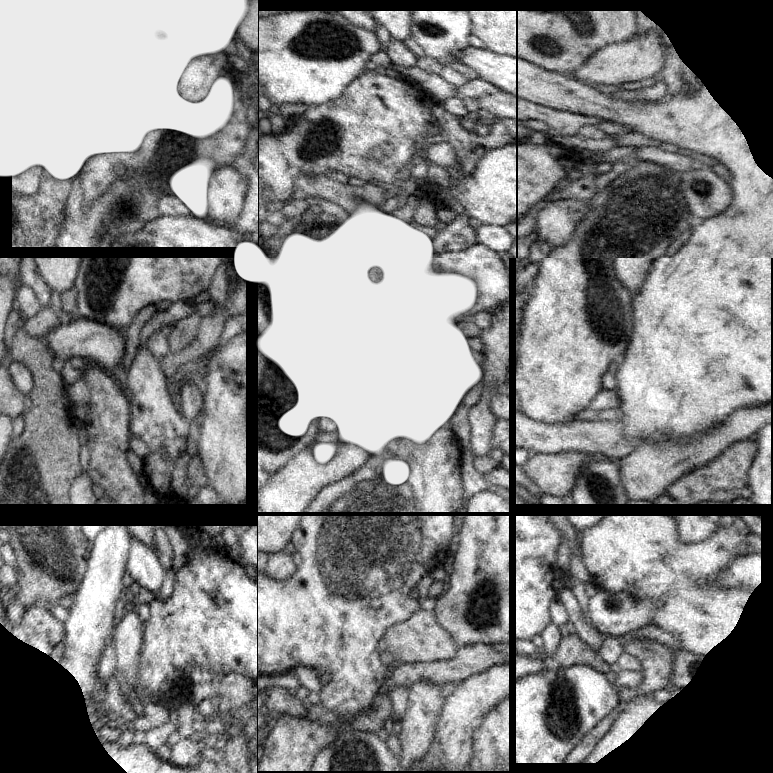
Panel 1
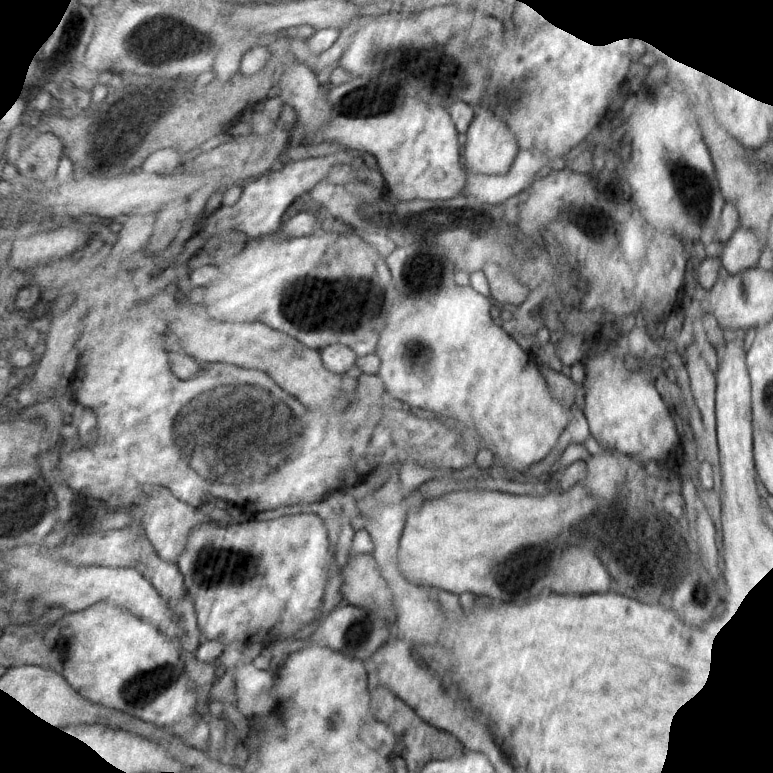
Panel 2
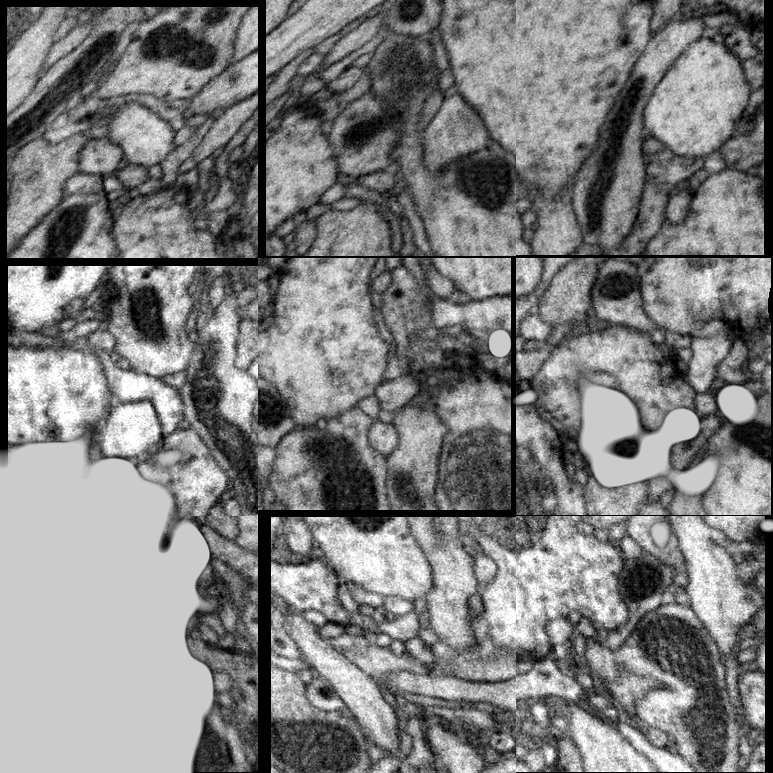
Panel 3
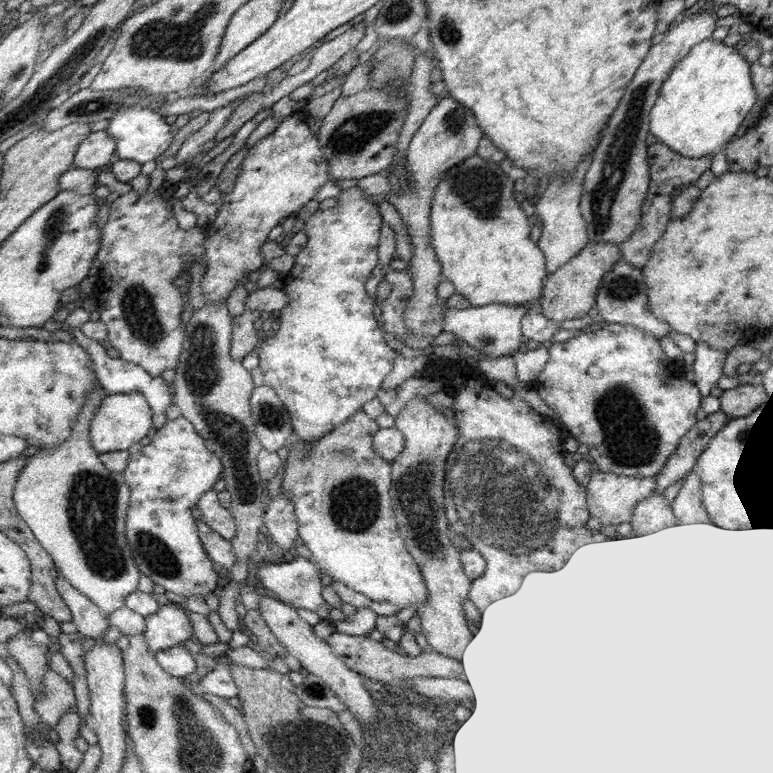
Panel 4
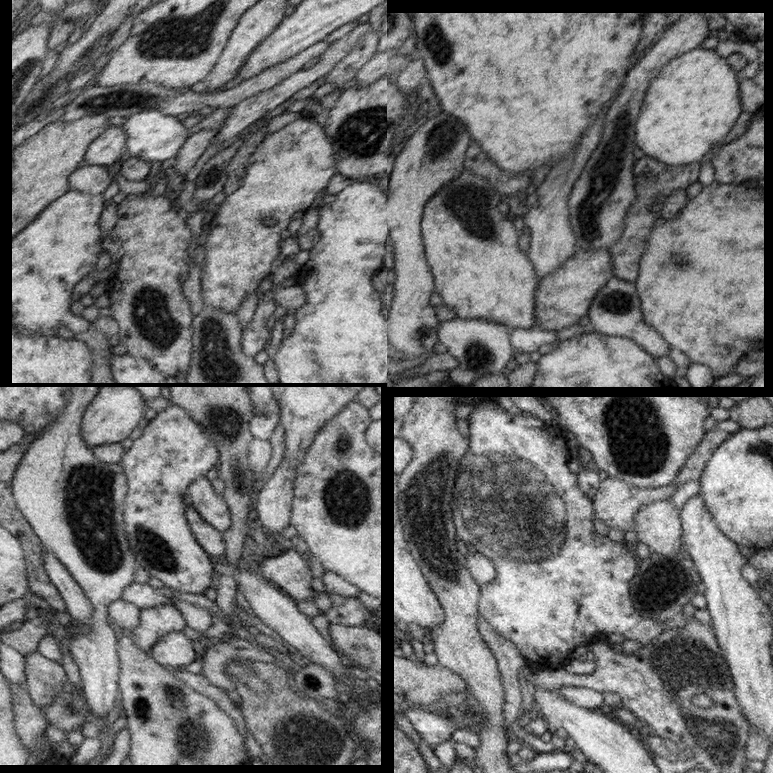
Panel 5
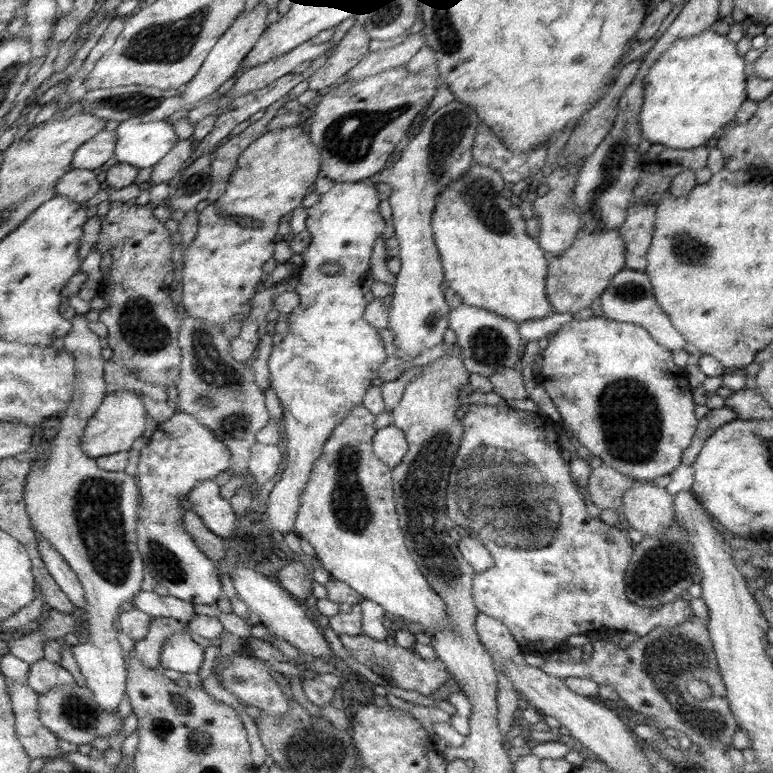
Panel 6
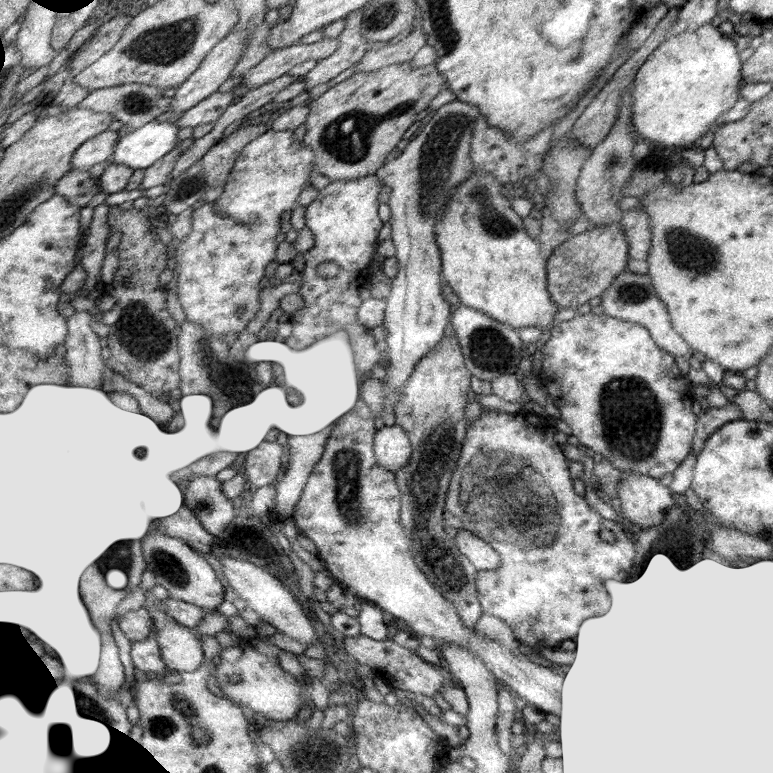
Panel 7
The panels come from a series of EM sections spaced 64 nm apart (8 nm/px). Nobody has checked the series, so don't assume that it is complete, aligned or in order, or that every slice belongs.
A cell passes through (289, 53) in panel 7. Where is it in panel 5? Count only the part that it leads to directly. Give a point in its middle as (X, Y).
(120, 101)

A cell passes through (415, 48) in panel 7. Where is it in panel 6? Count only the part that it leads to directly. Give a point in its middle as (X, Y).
(376, 62)

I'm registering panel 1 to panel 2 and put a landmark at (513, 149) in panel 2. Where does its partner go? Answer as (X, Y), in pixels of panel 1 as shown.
(225, 169)

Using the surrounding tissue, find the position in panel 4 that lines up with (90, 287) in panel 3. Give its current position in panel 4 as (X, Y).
(83, 279)

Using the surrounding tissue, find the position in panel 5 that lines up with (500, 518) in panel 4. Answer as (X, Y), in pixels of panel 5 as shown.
(507, 528)

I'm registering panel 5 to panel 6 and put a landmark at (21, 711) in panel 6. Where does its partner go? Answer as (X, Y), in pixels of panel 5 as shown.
(15, 703)

